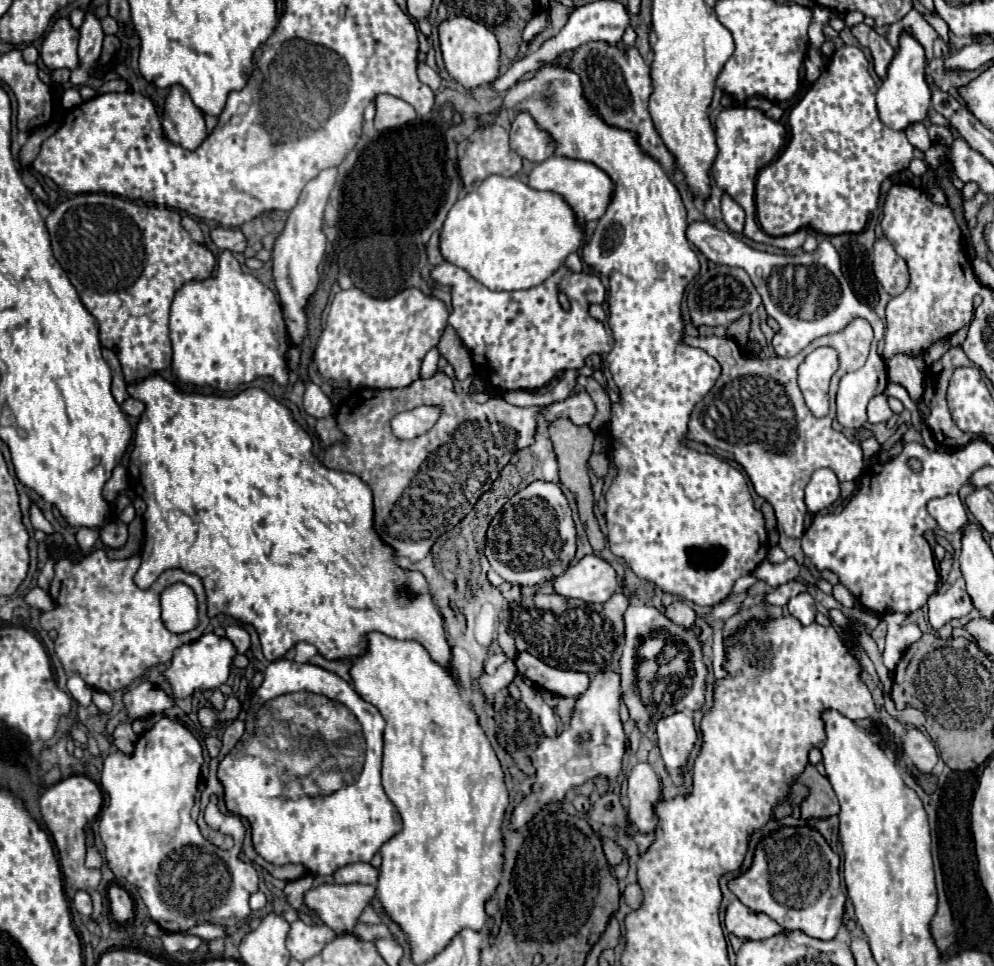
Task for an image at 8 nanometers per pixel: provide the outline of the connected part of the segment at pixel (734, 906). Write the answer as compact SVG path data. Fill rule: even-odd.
M734 900L726 908L724 916L726 930L742 940L766 940L782 932L782 928L766 914L756 916L750 908L746 908L740 900Z

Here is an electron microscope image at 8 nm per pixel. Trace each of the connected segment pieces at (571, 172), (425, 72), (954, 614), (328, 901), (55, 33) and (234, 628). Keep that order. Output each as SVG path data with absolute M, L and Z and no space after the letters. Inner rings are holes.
M550 156L544 162L536 164L528 176L528 186L534 190L548 190L548 192L556 192L560 194L566 204L574 210L576 214L576 222L580 226L598 220L608 202L610 202L610 194L614 190L612 180L594 164L590 162L582 162L582 160L570 160L570 158L560 158L560 156Z
M418 64L418 78L422 84L430 86L432 90L438 90L438 86L440 86L440 76L436 74L436 70L432 70L426 64Z
M956 578L956 582L944 594L930 596L928 608L928 618L934 630L942 628L952 618L964 618L972 610L972 600L966 592L964 578Z
M320 884L304 894L304 904L310 910L316 910L318 918L326 926L330 926L336 934L348 934L348 932L352 932L362 910L368 904L372 904L374 896L376 896L376 888L370 884Z
M58 18L54 22L54 28L44 38L40 56L46 68L76 68L80 60L76 60L76 40L80 38L80 32L70 24L68 18Z
M230 624L224 630L226 630L226 638L232 640L232 644L236 646L236 650L240 654L244 654L248 650L248 632L240 624Z

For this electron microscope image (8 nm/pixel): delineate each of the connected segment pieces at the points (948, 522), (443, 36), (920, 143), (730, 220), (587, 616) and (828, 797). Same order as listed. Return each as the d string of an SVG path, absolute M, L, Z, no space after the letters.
M946 494L942 498L932 498L928 502L928 512L930 516L938 522L938 526L944 532L956 532L962 530L962 526L968 522L966 520L966 510L964 504L958 496Z
M454 16L440 22L438 36L440 36L440 50L448 74L456 82L460 82L466 90L478 88L482 84L492 84L496 80L500 68L500 60L498 60L500 50L498 50L496 36L488 28L484 28L484 24L474 22L468 16Z
M912 124L906 128L906 136L910 140L912 146L920 148L920 150L926 150L932 142L930 142L930 136L928 136L928 130L924 128L924 124Z
M728 194L722 196L722 218L724 218L724 224L732 232L742 232L742 228L744 228L744 210Z
M534 594L532 606L524 606L522 602L510 602L510 624L508 634L516 640L518 652L530 652L542 662L562 668L562 670L578 670L586 674L594 674L598 670L606 670L612 664L614 650L620 642L624 642L624 610L628 608L628 598L624 594L614 594L604 604L588 604L584 600L564 598L560 594Z
M808 764L794 782L804 784L810 790L808 798L804 798L800 804L802 818L828 818L832 814L838 814L840 806L828 778L822 776L812 764Z

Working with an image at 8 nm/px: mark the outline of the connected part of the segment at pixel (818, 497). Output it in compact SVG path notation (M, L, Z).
M820 468L812 474L806 486L806 506L810 512L828 508L840 496L840 482L830 468Z

